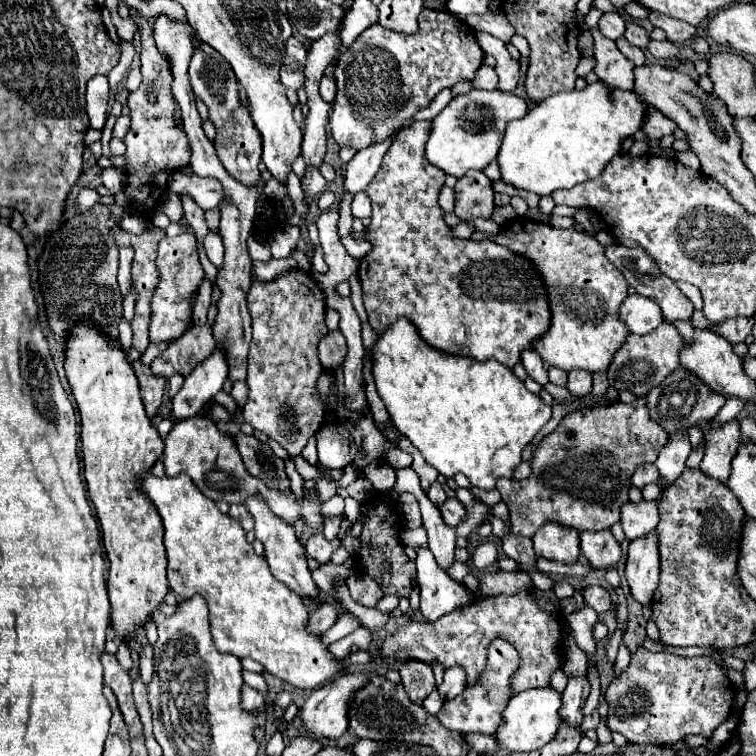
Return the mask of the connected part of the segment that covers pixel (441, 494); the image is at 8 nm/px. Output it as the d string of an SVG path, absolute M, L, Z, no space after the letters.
M435 482L435 484L429 488L427 496L429 496L429 500L431 500L433 504L437 504L437 506L441 506L441 504L447 500L447 494L445 494L445 490L443 490L443 486L441 486L439 482Z

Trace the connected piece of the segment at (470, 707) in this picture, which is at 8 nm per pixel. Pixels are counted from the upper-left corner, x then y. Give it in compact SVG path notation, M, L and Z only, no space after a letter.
M495 640L489 648L487 668L485 668L483 676L479 678L479 684L475 684L473 688L467 688L457 698L443 702L443 708L437 714L439 722L447 730L453 730L453 732L459 732L459 734L467 734L467 732L493 734L495 728L499 726L499 710L503 710L507 706L507 700L511 696L509 678L513 676L515 666L519 666L519 656L511 648L511 644L507 644L505 640Z

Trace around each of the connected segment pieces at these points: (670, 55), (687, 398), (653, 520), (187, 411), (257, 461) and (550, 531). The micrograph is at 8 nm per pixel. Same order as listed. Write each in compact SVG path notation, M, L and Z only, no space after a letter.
M651 40L647 50L649 50L649 52L653 54L653 58L657 58L657 60L675 60L677 54L679 54L679 48L677 48L673 42L669 42L669 40L661 40L661 42Z
M679 368L679 372L667 376L667 380L661 386L655 386L647 394L649 418L669 434L693 428L701 420L711 420L721 410L723 404L725 404L723 396L715 396L697 376L691 376L691 372L687 372L685 368Z
M641 500L639 504L627 502L621 508L621 524L627 540L649 536L657 528L657 522L659 522L657 502L647 502L647 500Z
M221 348L203 360L183 382L181 390L173 398L173 416L191 418L197 416L201 406L211 400L227 380L227 360Z
M237 434L235 444L241 452L241 458L247 466L247 470L253 476L259 476L269 488L289 488L289 478L285 474L285 464L279 456L271 452L271 448L263 442L259 442L255 436Z
M547 522L533 534L533 546L537 556L563 564L575 564L581 554L579 530Z

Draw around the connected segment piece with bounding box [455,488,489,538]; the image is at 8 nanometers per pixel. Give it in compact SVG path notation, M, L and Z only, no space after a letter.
M457 488L457 500L465 506L467 516L465 516L465 520L455 530L457 530L457 536L465 536L467 538L467 536L471 536L471 532L477 526L481 526L487 520L489 508L481 500L477 500L471 494L471 490L467 490L467 488Z

